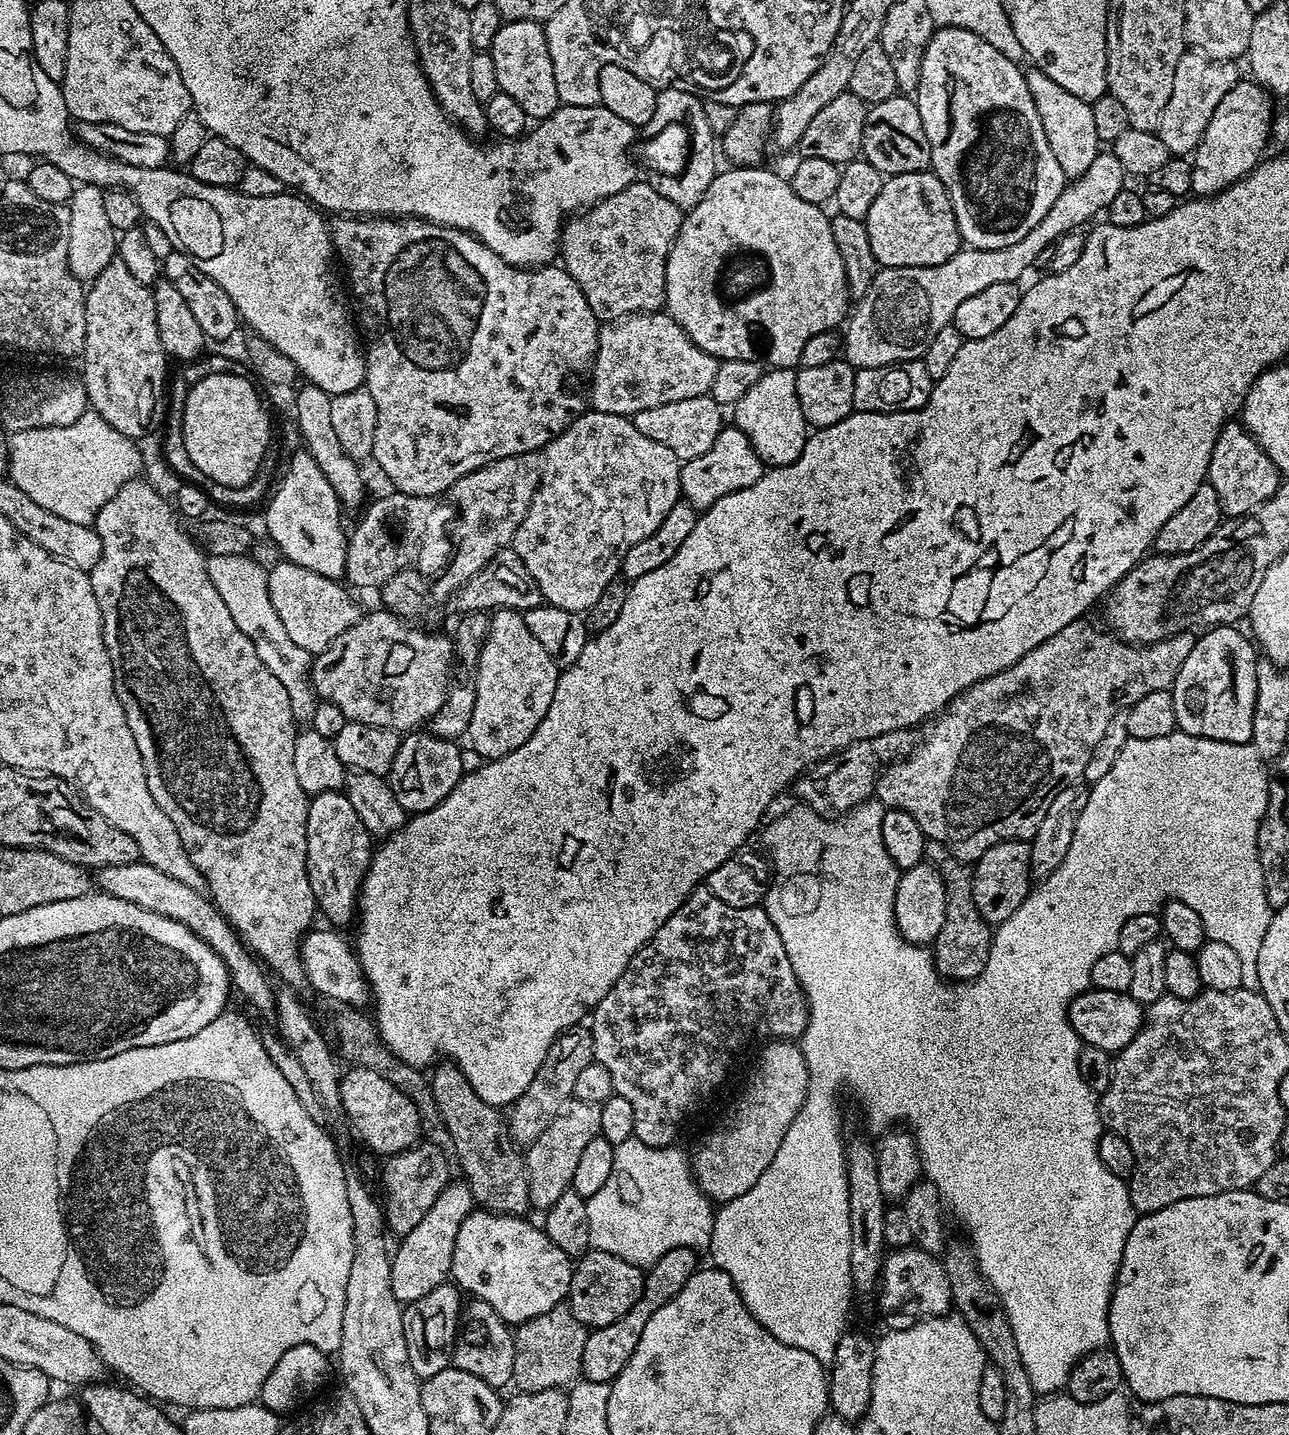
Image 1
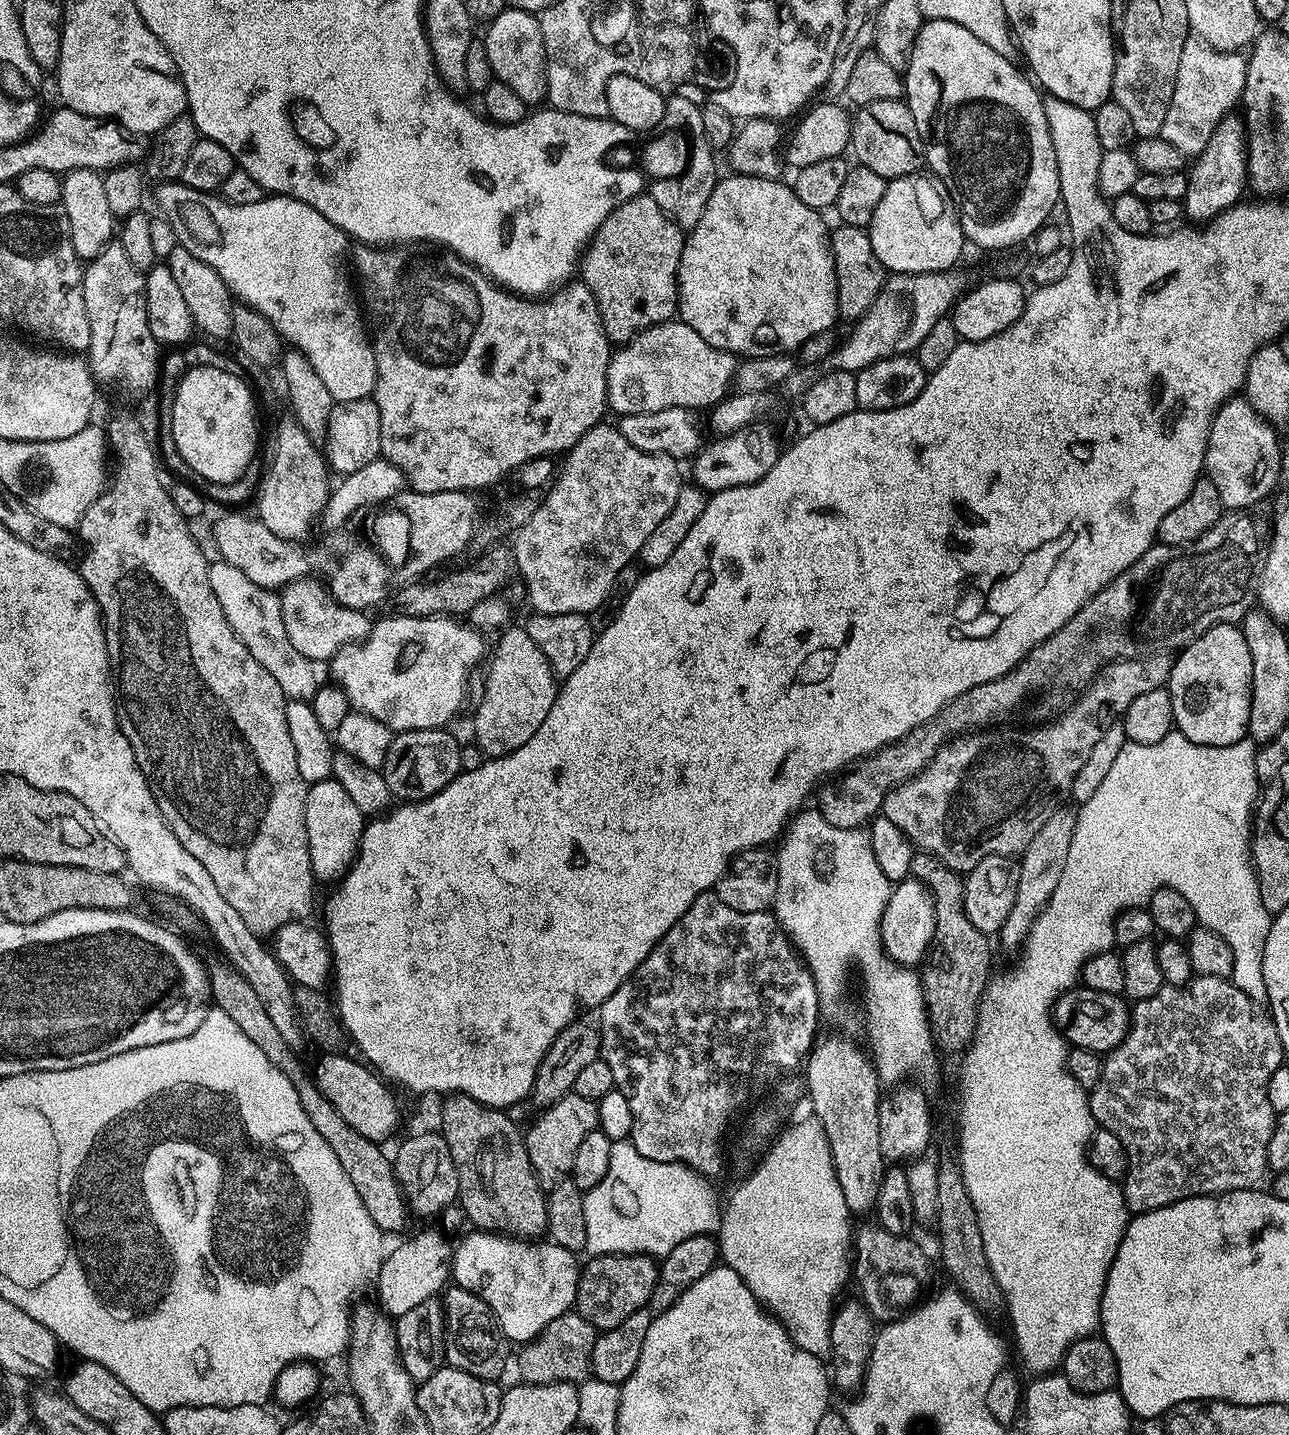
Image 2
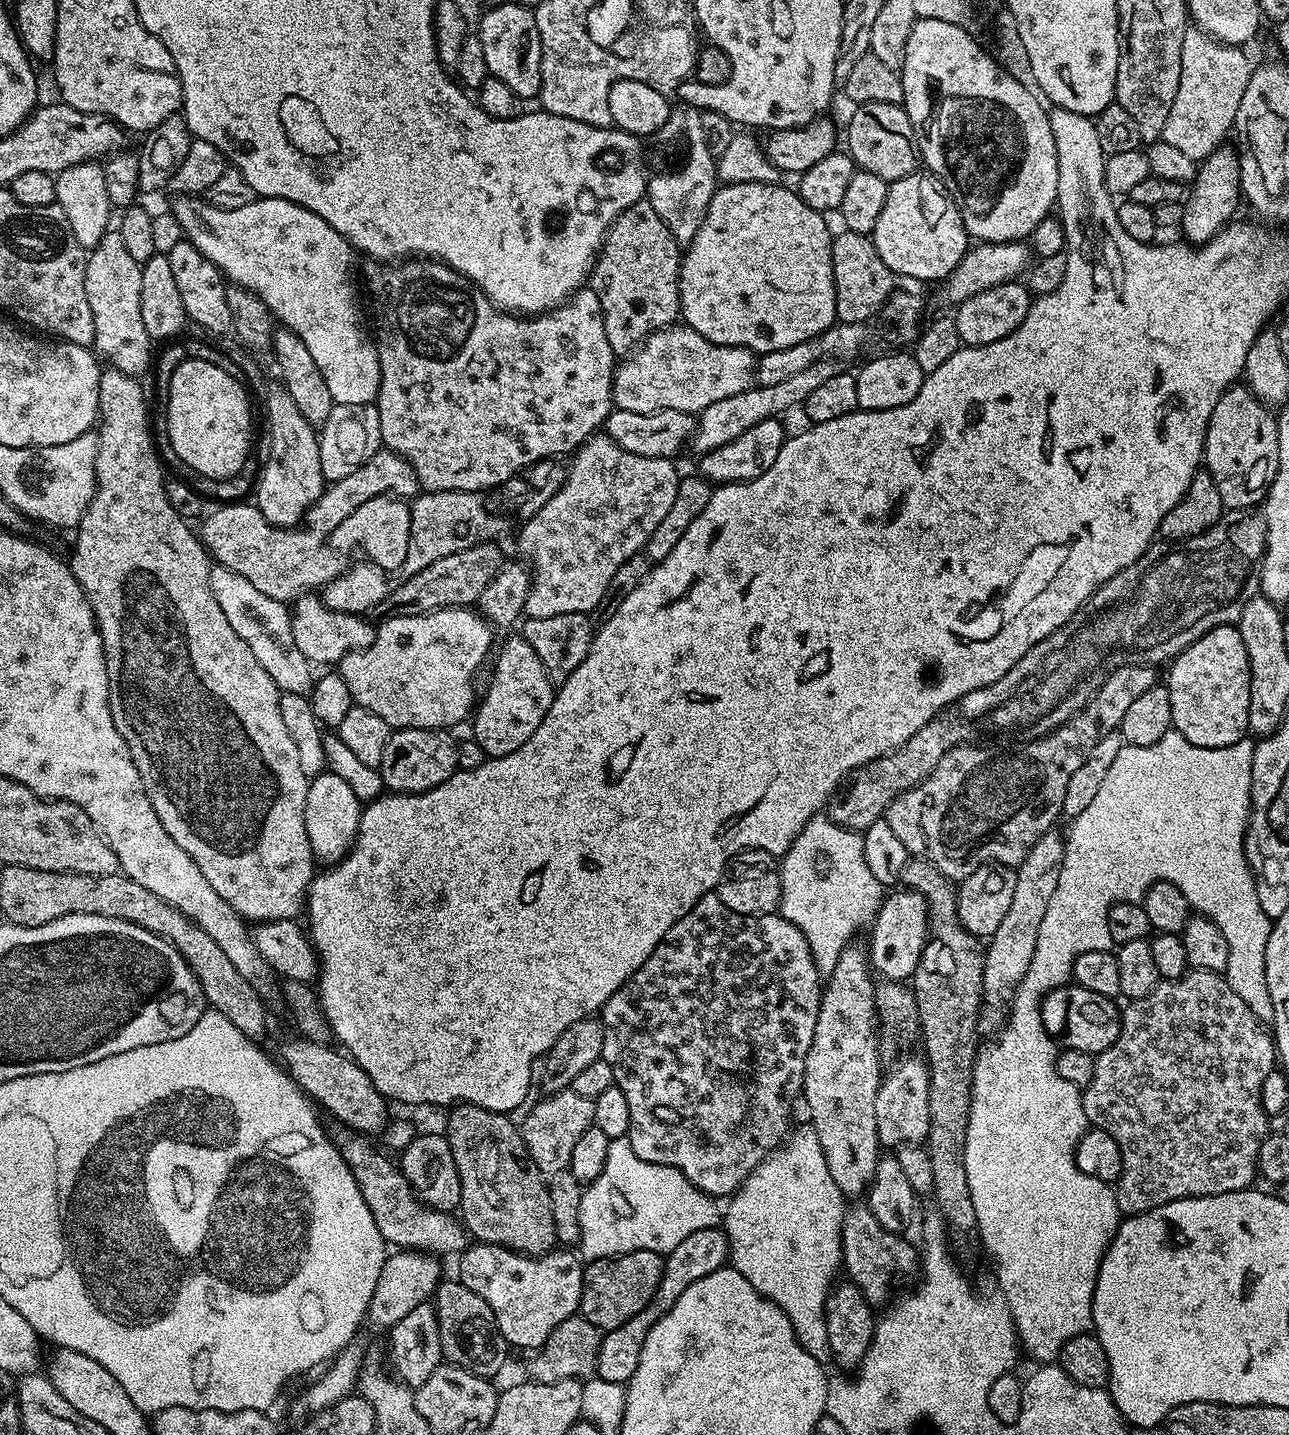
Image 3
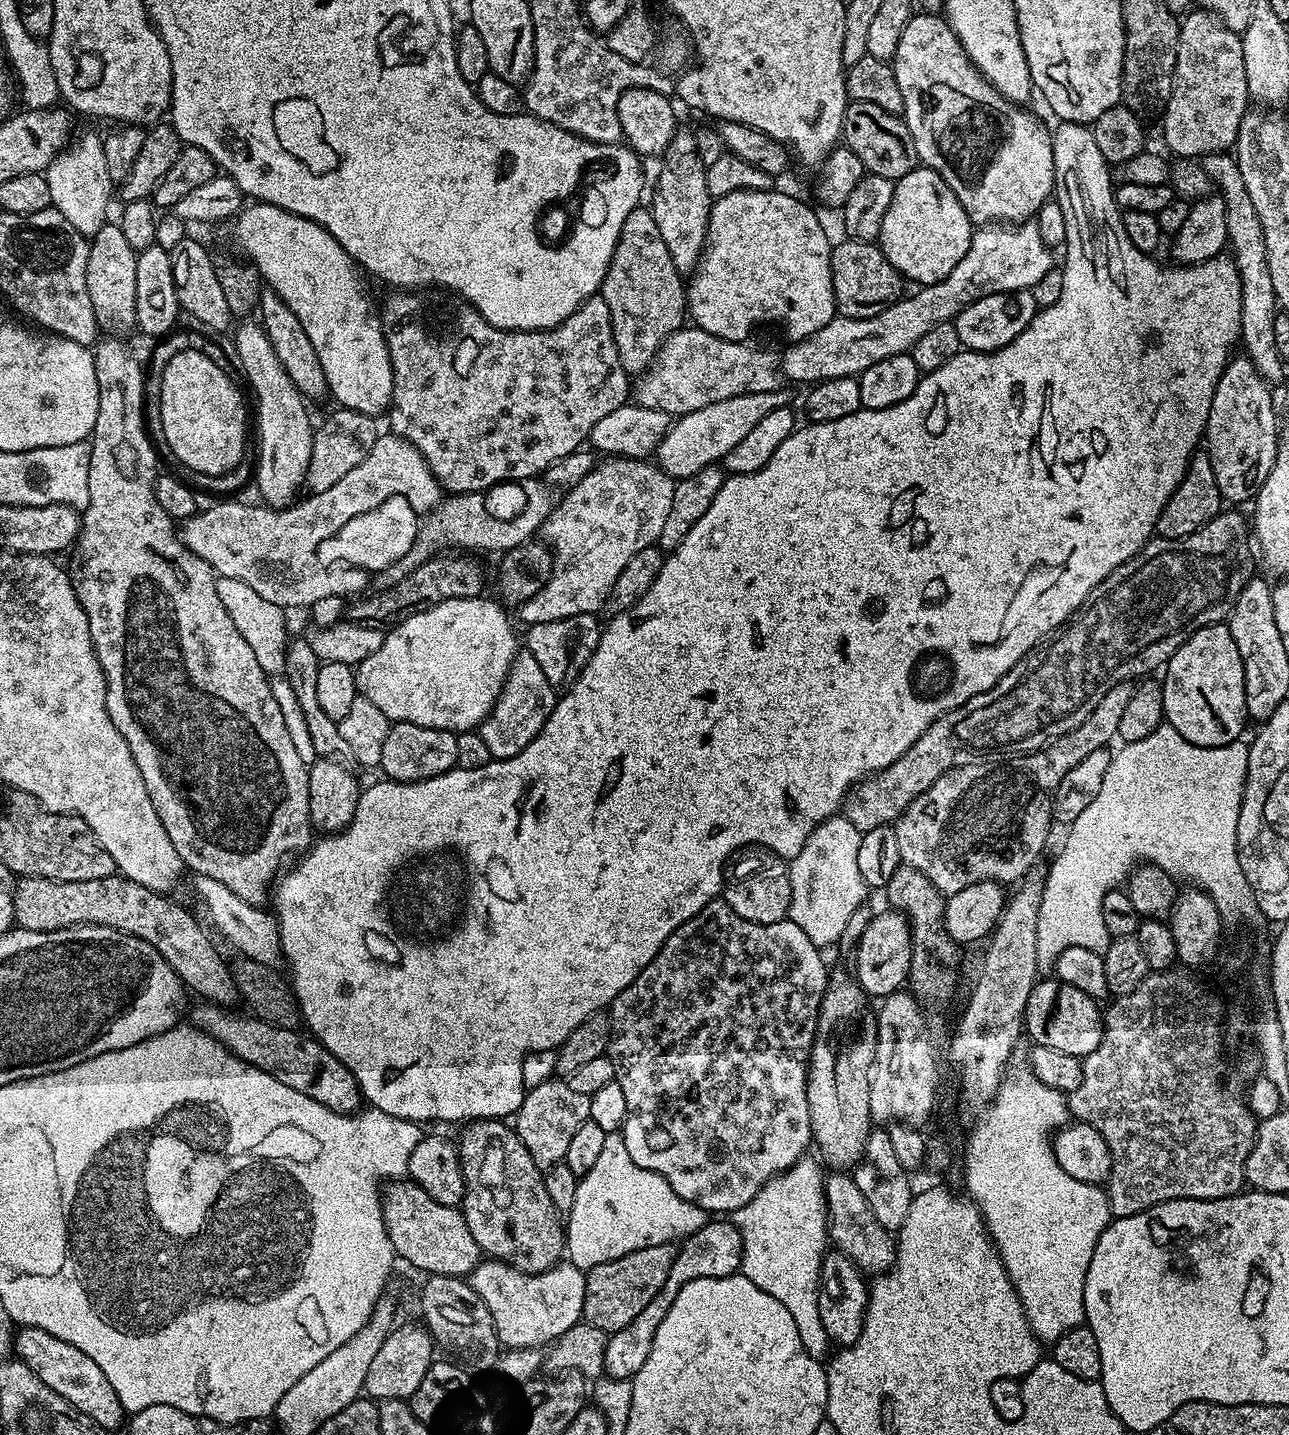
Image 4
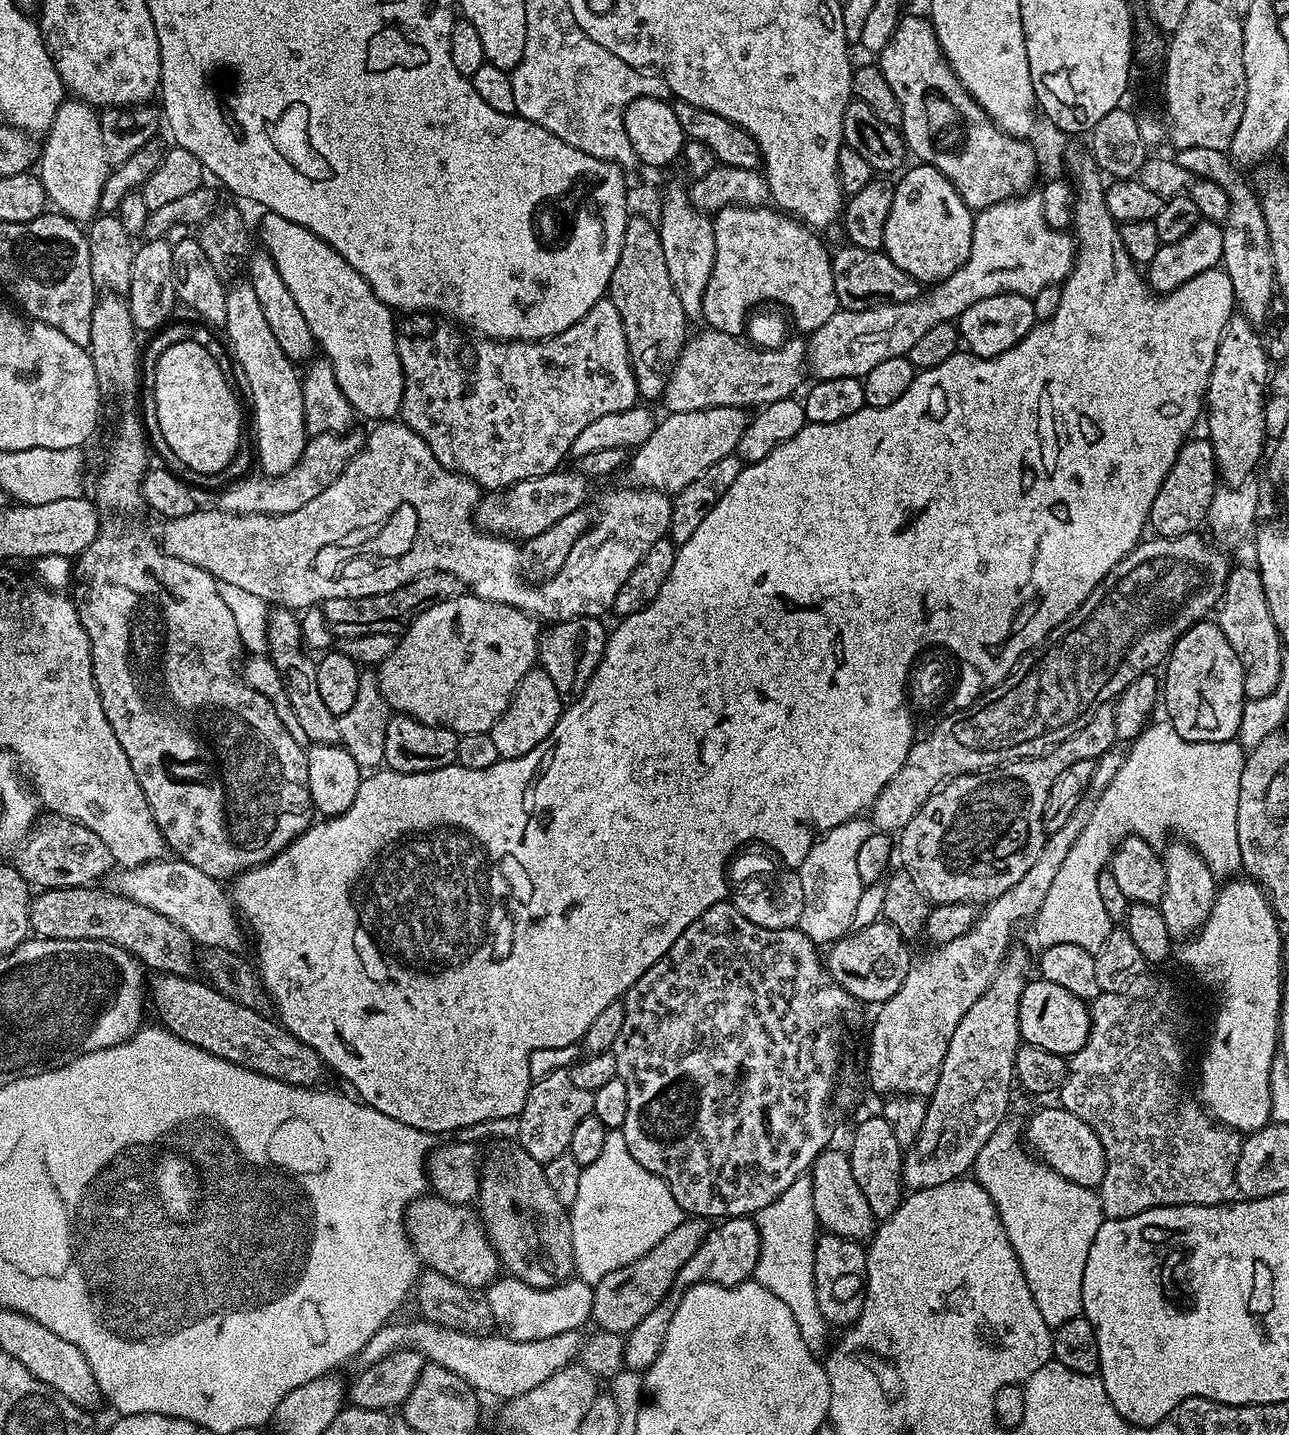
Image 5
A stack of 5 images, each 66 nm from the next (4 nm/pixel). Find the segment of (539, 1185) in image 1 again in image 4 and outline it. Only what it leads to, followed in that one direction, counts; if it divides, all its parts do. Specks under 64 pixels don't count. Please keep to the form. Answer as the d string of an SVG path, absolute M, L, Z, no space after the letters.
M551 1078L527 1089L522 1106L514 1114L514 1127L518 1138L530 1150L530 1158L542 1170L564 1163L570 1150L570 1142L582 1130L582 1126L590 1120L590 1102L592 1098L586 1094L577 1094L570 1090L567 1079Z

